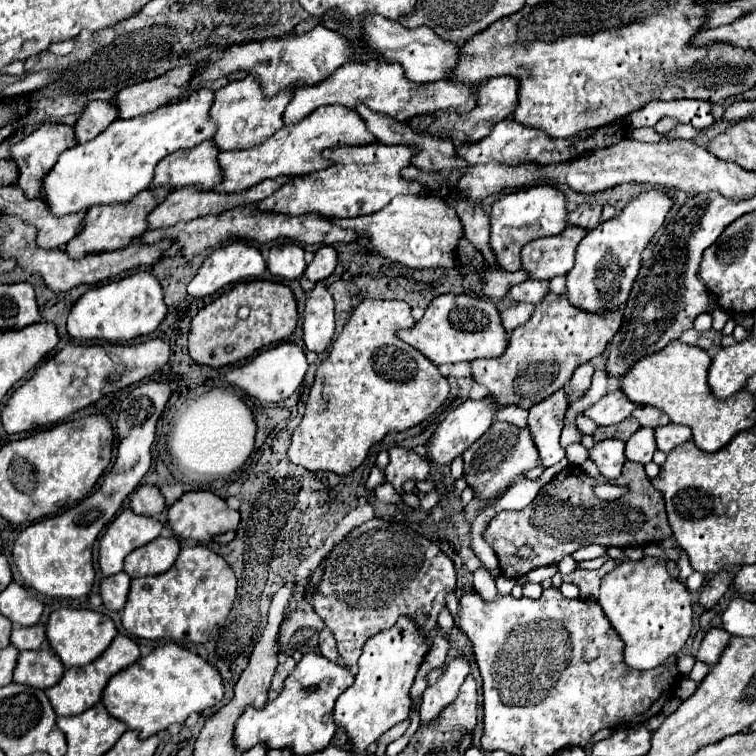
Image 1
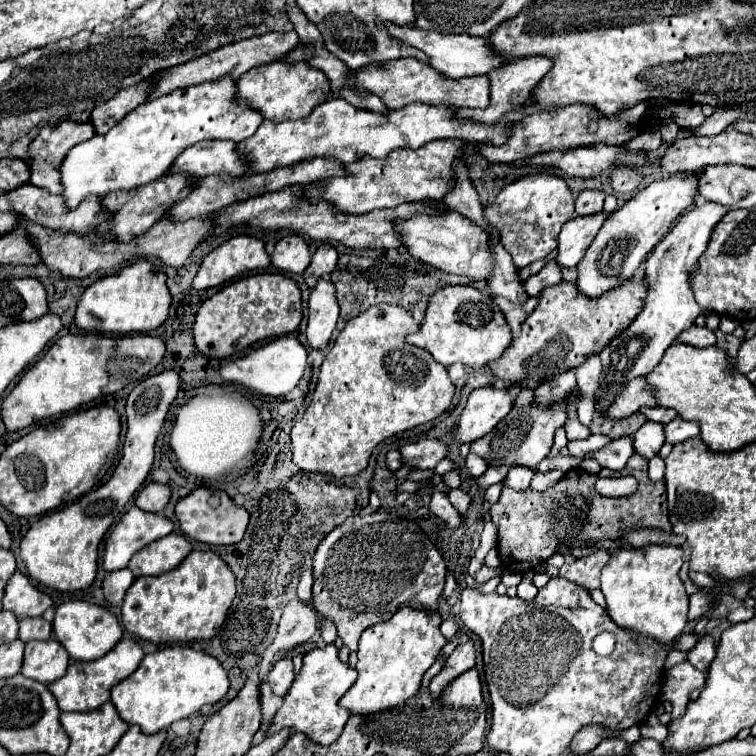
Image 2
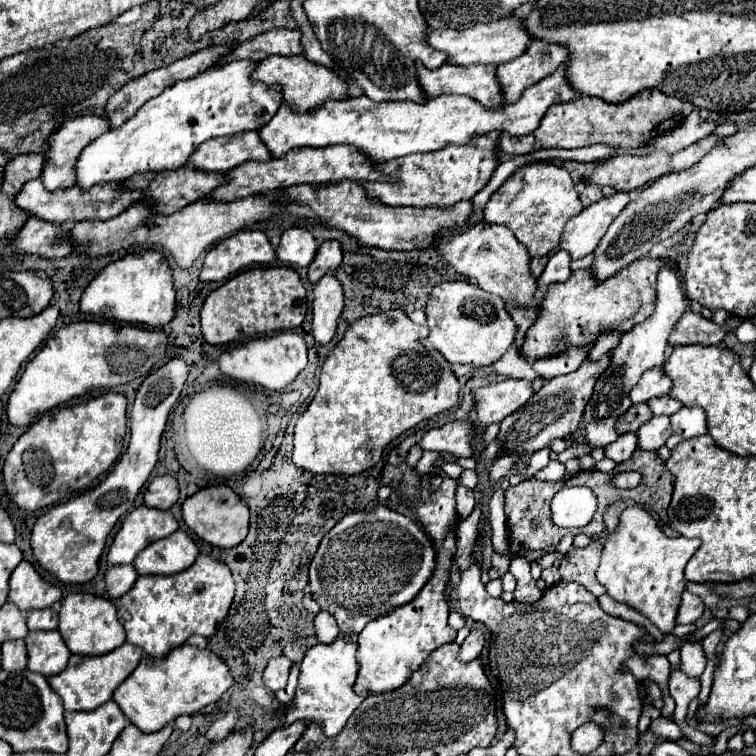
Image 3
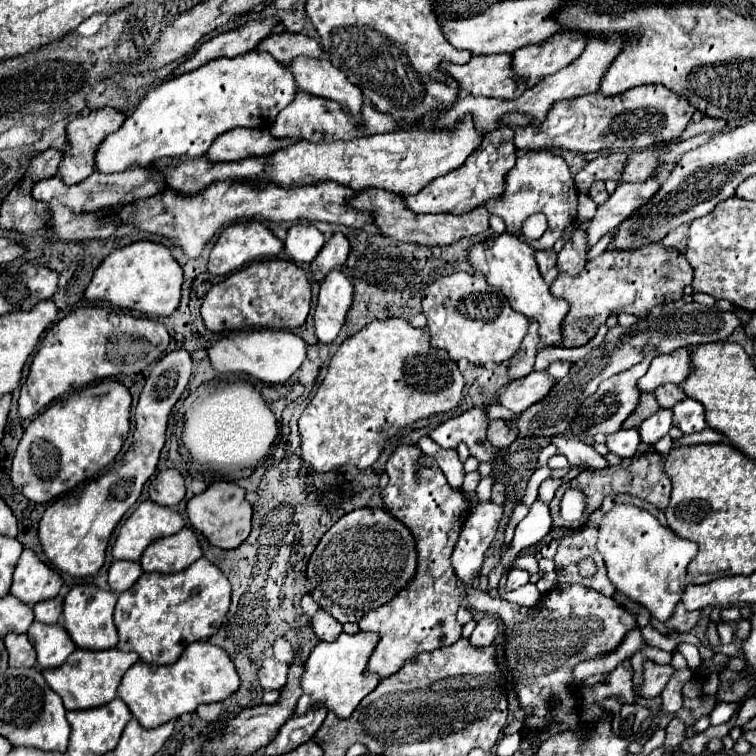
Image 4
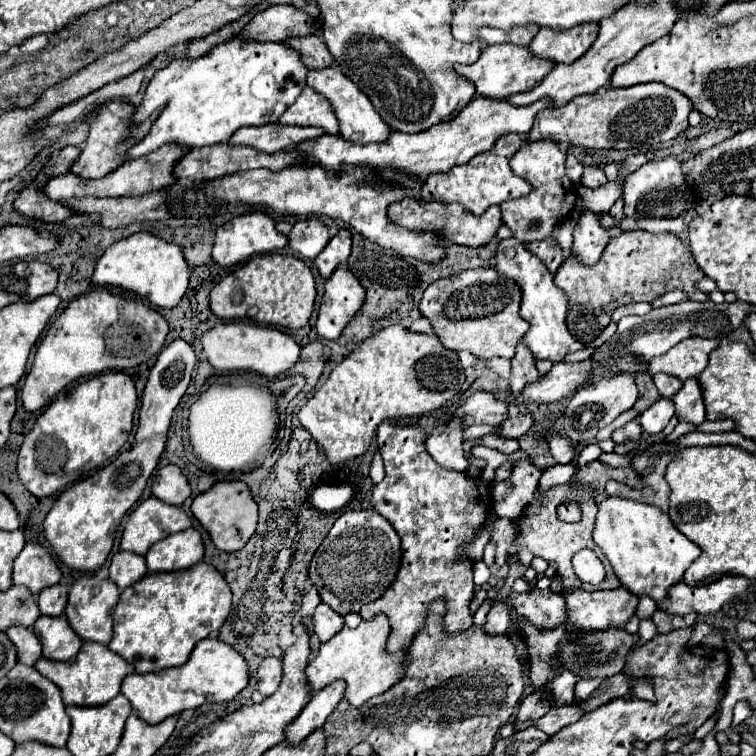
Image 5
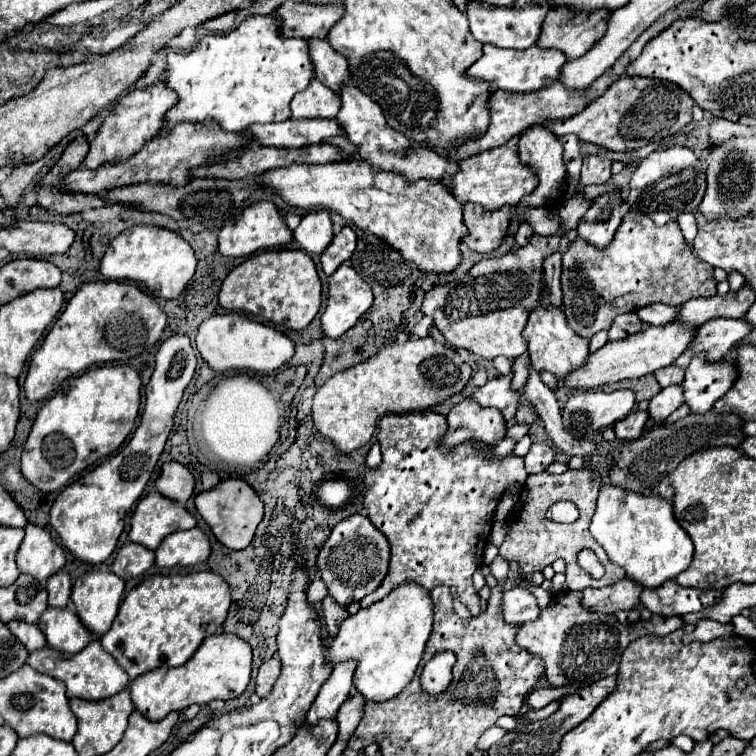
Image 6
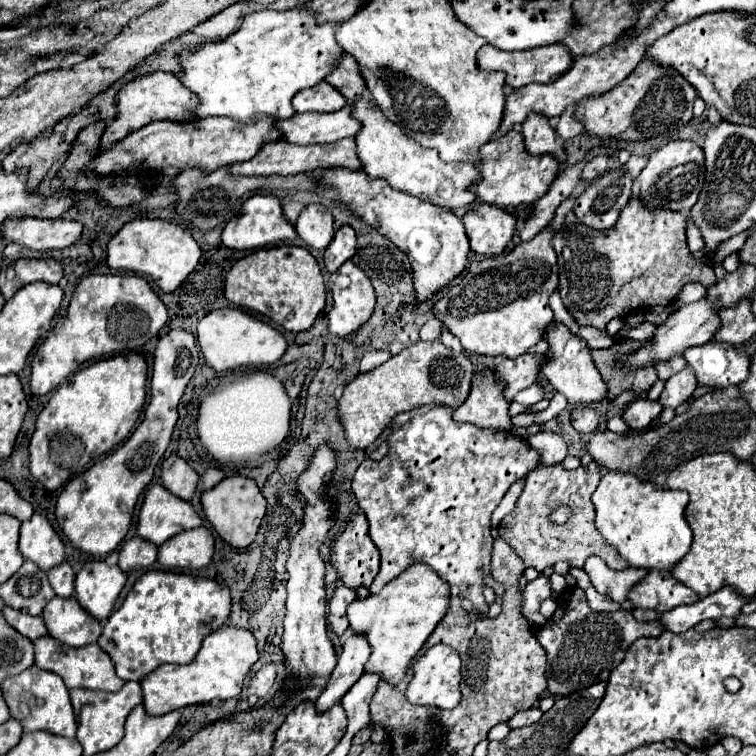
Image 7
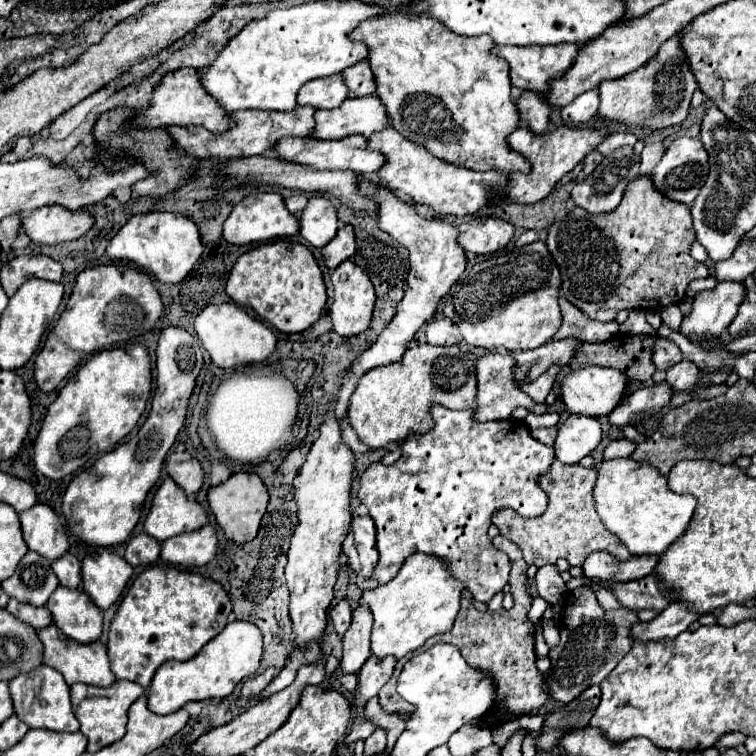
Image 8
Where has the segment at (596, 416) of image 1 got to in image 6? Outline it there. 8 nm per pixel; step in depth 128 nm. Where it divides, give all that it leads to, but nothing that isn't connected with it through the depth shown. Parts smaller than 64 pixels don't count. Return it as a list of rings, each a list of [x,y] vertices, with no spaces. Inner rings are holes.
[[[714,318],[708,320],[698,328],[696,338],[690,342],[690,346],[676,358],[676,366],[686,368],[692,360],[692,356],[706,352],[710,362],[720,362],[726,358],[730,348],[734,348],[748,332],[752,330],[752,324],[748,324],[744,318],[730,320],[730,318]]]

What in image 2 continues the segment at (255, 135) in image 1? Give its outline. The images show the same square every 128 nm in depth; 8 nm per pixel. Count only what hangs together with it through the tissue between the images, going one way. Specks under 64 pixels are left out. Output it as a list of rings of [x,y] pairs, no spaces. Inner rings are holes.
[[[284,58],[252,68],[238,78],[238,98],[248,100],[250,106],[258,108],[262,116],[272,122],[306,118],[318,104],[324,102],[322,92],[326,92],[326,88],[330,88],[330,82],[324,72],[318,72],[318,68],[310,64],[294,64],[294,68],[290,68]]]

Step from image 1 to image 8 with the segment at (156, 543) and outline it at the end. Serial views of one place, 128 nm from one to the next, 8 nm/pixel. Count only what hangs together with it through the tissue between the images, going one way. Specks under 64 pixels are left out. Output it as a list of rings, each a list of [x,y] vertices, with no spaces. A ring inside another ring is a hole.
[[[204,526],[194,532],[178,534],[162,542],[162,558],[178,566],[204,566],[208,564],[218,550],[218,538],[214,526]]]

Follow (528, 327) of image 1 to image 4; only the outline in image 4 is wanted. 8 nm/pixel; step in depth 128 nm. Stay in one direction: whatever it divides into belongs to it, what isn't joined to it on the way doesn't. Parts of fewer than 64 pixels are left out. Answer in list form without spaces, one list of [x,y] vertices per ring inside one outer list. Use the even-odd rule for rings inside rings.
[[[662,242],[644,244],[642,248],[610,248],[590,260],[578,276],[560,272],[550,290],[554,296],[570,302],[570,312],[562,322],[562,344],[568,348],[584,346],[596,336],[610,312],[628,310],[630,314],[644,318],[664,300],[680,300],[684,286],[692,282],[692,272],[686,256],[674,248],[666,248]]]

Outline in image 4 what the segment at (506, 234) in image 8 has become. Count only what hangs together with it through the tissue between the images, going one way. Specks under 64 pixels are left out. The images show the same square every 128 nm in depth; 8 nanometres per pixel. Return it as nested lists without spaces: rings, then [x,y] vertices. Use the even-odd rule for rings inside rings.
[[[376,188],[358,192],[358,196],[350,204],[358,210],[372,212],[374,224],[376,224],[380,234],[402,240],[402,242],[416,242],[416,244],[424,244],[424,246],[452,244],[452,242],[458,242],[460,238],[470,238],[470,236],[476,236],[480,232],[486,232],[490,228],[490,212],[486,210],[486,206],[480,206],[472,212],[462,214],[462,216],[448,214],[448,212],[416,214],[416,212],[410,212],[410,208],[406,208],[406,202],[402,196],[392,194],[392,192],[384,192],[384,190],[376,190]]]

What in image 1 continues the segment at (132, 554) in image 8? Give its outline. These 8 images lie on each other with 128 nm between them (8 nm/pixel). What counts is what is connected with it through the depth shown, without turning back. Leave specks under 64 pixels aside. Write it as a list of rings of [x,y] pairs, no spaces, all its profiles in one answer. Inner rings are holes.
[[[118,572],[100,582],[100,596],[104,600],[104,606],[112,612],[124,608],[128,590],[130,590],[130,576],[126,572]]]

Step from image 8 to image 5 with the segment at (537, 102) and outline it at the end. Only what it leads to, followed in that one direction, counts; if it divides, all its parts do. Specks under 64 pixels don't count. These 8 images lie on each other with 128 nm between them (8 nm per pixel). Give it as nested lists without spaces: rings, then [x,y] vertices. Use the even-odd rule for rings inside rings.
[[[536,140],[536,142],[526,142],[510,160],[510,168],[528,180],[532,184],[532,192],[504,202],[502,208],[502,220],[504,224],[514,232],[514,238],[520,242],[530,242],[530,240],[544,240],[552,236],[554,226],[558,224],[560,218],[568,216],[568,212],[574,208],[576,202],[576,188],[570,182],[570,178],[564,172],[564,160],[566,154],[558,148],[554,140]],[[538,222],[536,228],[532,224]]]

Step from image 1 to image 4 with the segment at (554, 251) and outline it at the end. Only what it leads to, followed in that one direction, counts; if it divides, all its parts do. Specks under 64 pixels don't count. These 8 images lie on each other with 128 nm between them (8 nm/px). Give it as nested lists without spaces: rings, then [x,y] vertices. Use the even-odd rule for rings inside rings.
[[[650,176],[650,180],[638,184],[618,184],[616,192],[604,204],[598,206],[594,220],[584,220],[584,222],[578,220],[576,224],[578,226],[584,224],[588,232],[588,242],[590,246],[594,246],[604,232],[616,230],[618,224],[622,224],[622,220],[630,218],[658,190],[660,190],[660,182],[656,180],[656,176]]]

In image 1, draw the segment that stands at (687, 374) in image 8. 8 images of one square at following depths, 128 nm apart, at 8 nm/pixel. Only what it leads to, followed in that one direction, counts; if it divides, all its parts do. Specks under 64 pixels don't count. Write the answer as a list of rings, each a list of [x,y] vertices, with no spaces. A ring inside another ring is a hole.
[[[640,428],[630,436],[626,442],[626,458],[632,462],[648,464],[652,460],[652,454],[656,452],[656,440],[654,440],[654,428]]]

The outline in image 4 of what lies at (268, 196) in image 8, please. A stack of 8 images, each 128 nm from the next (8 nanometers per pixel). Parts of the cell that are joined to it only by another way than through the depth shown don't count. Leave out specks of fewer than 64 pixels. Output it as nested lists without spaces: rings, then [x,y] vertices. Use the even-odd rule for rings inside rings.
[[[238,222],[230,224],[222,230],[218,242],[214,244],[210,252],[210,262],[208,262],[208,272],[210,274],[230,274],[242,268],[248,262],[254,260],[266,260],[266,258],[276,258],[284,248],[284,242],[278,240],[262,222]]]

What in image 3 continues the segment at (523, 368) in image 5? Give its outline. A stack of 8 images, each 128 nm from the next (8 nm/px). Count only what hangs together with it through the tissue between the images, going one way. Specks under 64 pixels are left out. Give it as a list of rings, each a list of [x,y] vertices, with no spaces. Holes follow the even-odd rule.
[[[508,308],[516,326],[518,326],[518,334],[516,334],[516,350],[520,352],[522,344],[524,344],[524,336],[528,332],[528,328],[534,324],[538,312],[536,310],[522,310],[522,308]]]

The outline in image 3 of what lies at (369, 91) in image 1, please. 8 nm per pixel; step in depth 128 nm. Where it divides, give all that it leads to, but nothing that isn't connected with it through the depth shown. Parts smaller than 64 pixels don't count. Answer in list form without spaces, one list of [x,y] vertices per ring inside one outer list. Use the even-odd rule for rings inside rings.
[[[416,62],[416,68],[418,80],[430,98],[442,94],[464,94],[478,100],[486,108],[496,108],[502,104],[496,68],[486,68],[484,64],[462,68],[448,62],[438,70],[428,70],[422,62]]]

